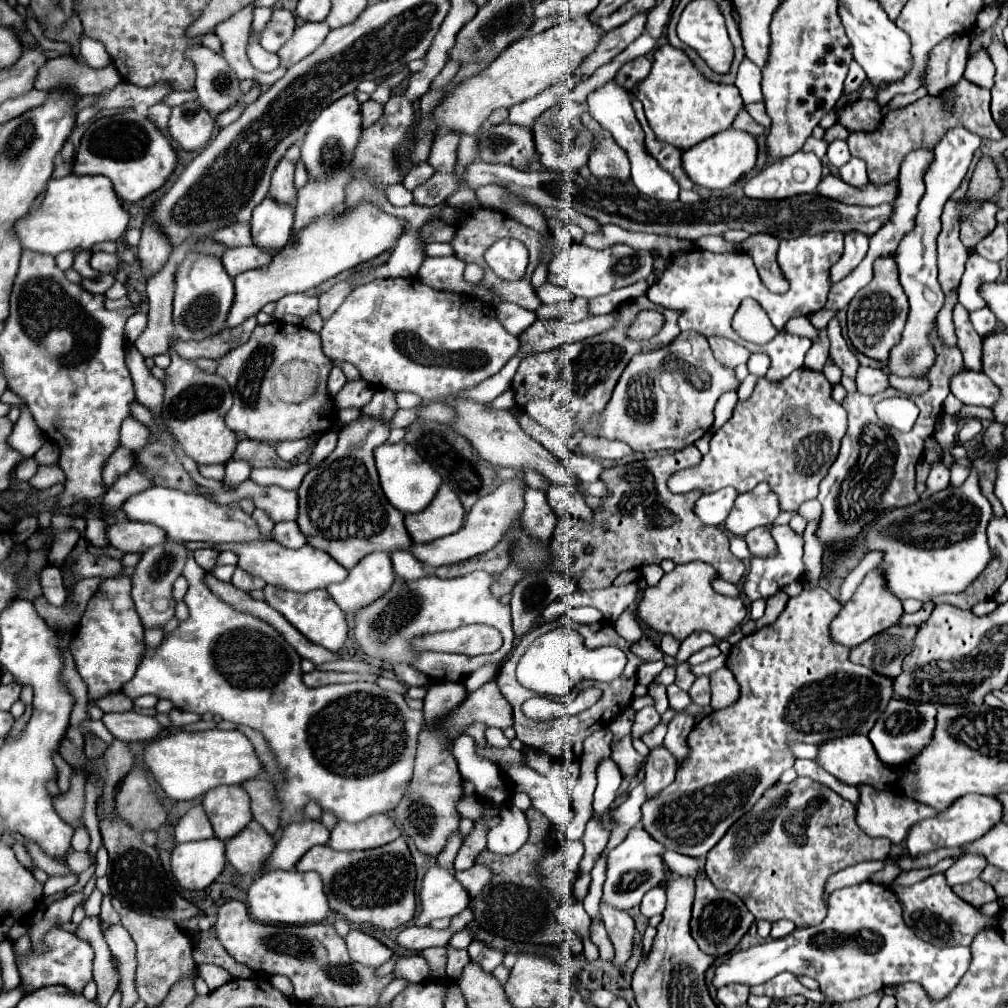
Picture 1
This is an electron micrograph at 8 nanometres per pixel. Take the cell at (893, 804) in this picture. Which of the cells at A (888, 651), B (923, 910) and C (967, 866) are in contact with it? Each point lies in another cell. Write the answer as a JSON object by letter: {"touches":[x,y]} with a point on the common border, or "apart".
{"A":"apart","B":"apart","C":"apart"}

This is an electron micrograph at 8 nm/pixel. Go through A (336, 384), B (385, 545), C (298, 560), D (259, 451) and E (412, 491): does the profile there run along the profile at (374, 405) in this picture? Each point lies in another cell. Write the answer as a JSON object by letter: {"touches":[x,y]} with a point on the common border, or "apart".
{"A":"apart","B":{"touches":[376,418]},"C":"apart","D":"apart","E":"apart"}

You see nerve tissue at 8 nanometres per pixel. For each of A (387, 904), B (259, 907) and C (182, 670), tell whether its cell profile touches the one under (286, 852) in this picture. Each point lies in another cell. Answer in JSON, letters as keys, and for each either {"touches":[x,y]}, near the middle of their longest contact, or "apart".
{"A":{"touches":[307,851]},"B":{"touches":[277,869]},"C":{"touches":[291,824]}}

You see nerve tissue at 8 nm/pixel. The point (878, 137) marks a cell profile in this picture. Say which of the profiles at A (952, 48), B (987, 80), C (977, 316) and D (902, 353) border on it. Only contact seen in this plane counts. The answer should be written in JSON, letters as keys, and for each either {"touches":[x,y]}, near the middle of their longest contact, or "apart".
{"A":{"touches":[945,88]},"B":{"touches":[975,84]},"C":"apart","D":{"touches":[961,127]}}

